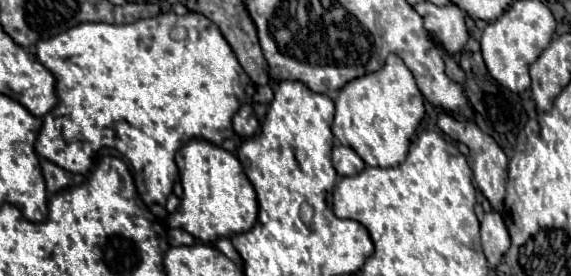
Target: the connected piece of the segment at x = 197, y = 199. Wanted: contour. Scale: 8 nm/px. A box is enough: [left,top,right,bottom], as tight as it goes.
[167,138,257,244]

